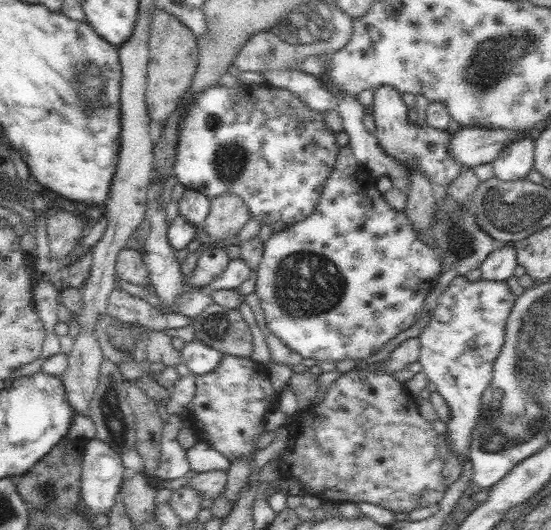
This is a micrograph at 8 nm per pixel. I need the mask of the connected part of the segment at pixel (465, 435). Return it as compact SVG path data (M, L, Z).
M457 275L438 298L430 322L418 337L423 372L450 408L449 447L462 460L469 456L471 437L481 417L481 397L492 381L494 360L503 348L505 327L516 298L506 282L481 279L470 283Z

